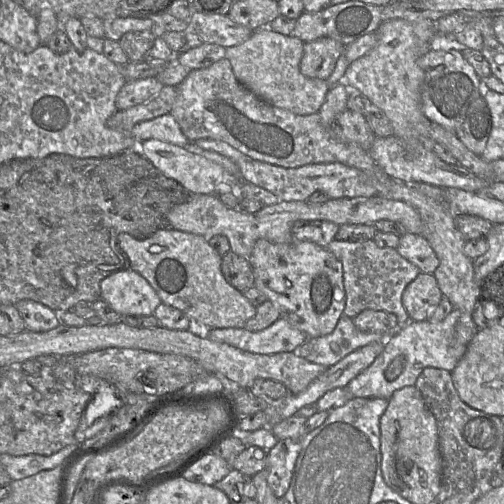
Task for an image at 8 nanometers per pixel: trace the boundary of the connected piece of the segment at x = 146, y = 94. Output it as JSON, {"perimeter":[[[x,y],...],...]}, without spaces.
{"perimeter":[[[156,77],[126,81],[116,97],[117,111],[142,104],[157,95],[164,85]]]}

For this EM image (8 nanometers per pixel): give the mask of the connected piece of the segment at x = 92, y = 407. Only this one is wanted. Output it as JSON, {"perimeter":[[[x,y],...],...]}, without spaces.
{"perimeter":[[[101,380],[95,394],[84,409],[74,435],[75,443],[83,443],[86,439],[86,430],[98,418],[110,415],[117,404],[118,399],[111,384],[106,380]]]}

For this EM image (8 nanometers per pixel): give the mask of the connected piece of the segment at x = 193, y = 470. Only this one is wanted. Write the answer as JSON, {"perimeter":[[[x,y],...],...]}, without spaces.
{"perimeter":[[[209,454],[187,468],[180,477],[206,485],[214,486],[230,472],[230,463],[224,458]]]}

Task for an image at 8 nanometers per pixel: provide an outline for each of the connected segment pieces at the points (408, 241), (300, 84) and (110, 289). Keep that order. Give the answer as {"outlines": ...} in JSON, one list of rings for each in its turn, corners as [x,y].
{"outlines":[[[[404,233],[399,236],[396,251],[416,265],[423,273],[433,274],[439,261],[428,241],[421,235]]],[[[268,26],[256,30],[241,44],[226,48],[236,79],[256,96],[273,106],[298,115],[317,113],[324,102],[329,85],[325,80],[310,78],[300,71],[304,42],[292,35],[283,35]]],[[[130,268],[110,274],[100,287],[100,298],[123,316],[150,316],[162,303],[150,284]]]]}

